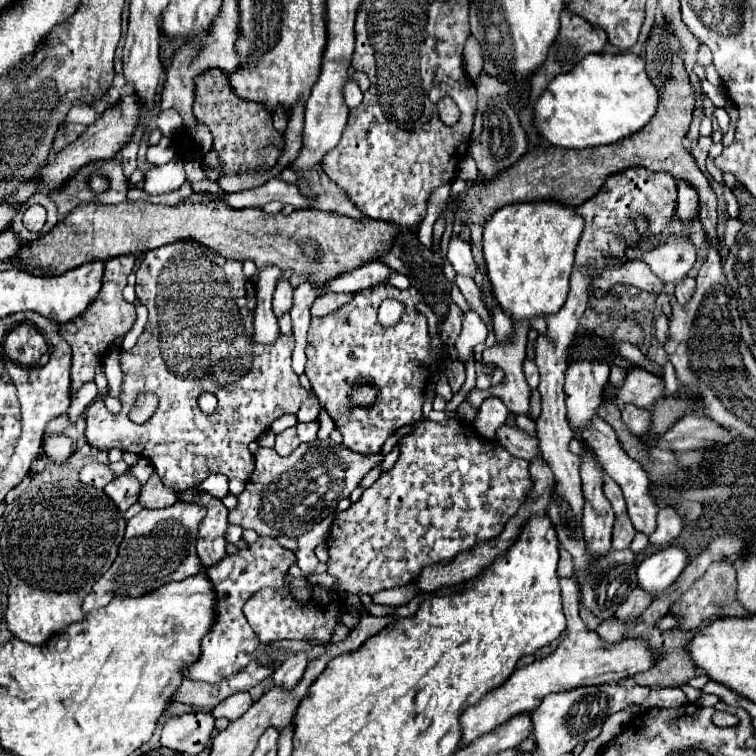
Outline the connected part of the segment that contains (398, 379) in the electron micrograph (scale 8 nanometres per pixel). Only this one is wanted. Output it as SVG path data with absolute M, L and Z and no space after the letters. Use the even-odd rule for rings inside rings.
M377 284L355 292L353 300L339 310L311 320L305 348L305 376L313 386L313 394L327 408L337 430L343 434L343 446L357 454L379 454L383 442L397 428L419 422L425 388L431 376L445 370L445 350L431 350L429 324L425 314L417 310L417 304L425 304L419 290L399 290L389 284ZM385 298L395 298L405 304L401 322L391 328L383 328L377 322L377 308ZM361 380L377 388L375 402L369 408L351 404L351 394Z

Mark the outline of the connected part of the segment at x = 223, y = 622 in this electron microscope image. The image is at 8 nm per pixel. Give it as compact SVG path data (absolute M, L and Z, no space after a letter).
M259 536L257 542L253 542L247 550L239 550L233 556L225 556L223 562L215 564L211 572L205 572L211 582L215 582L215 592L219 594L219 622L215 624L215 630L203 638L203 654L199 662L191 670L187 670L185 676L203 680L203 682L219 682L221 678L227 678L247 666L251 660L251 654L259 646L259 640L255 638L255 632L247 624L247 618L243 614L243 604L261 588L273 586L273 588L285 588L283 576L287 574L289 564L295 562L295 554L283 546L277 544L275 538Z

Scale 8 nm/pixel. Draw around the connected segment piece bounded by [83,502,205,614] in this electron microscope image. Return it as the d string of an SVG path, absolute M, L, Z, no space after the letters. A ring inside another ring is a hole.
M177 502L169 508L161 508L161 510L141 510L137 516L133 516L129 522L127 522L127 528L125 528L125 536L123 536L123 542L119 546L119 554L115 558L115 562L111 564L111 568L93 584L93 590L85 596L85 602L83 602L83 610L85 614L89 614L91 610L97 610L97 608L103 608L111 602L113 598L113 592L151 592L163 584L169 584L169 582L179 582L179 580L185 580L193 574L199 574L199 560L197 560L197 554L195 554L195 540L197 540L197 526L199 522L203 520L203 508L199 504L183 504L183 502ZM141 576L149 576L149 588L147 584L143 584L143 578Z

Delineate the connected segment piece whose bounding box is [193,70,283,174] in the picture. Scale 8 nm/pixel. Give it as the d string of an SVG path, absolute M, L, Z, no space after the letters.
M209 70L207 74L199 76L195 80L195 86L197 86L197 98L193 114L199 122L209 126L213 134L213 148L217 150L225 166L223 174L269 170L283 148L283 136L275 132L271 114L257 102L243 102L241 98L235 98L231 86L227 86L225 72L221 70Z

